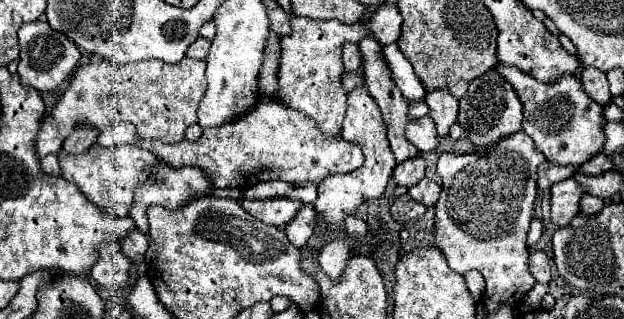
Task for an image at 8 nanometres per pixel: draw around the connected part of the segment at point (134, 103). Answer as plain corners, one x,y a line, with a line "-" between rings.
183,57
179,63
169,65
159,59
113,65
107,59
83,65
75,71
73,81
59,103
49,115
43,117
35,137
35,153
39,159
57,153
65,137
77,123
89,123
97,129
113,121
129,121
137,125
143,139
159,139
163,143
177,143
183,139
185,129
197,123
197,105
205,95
205,61

